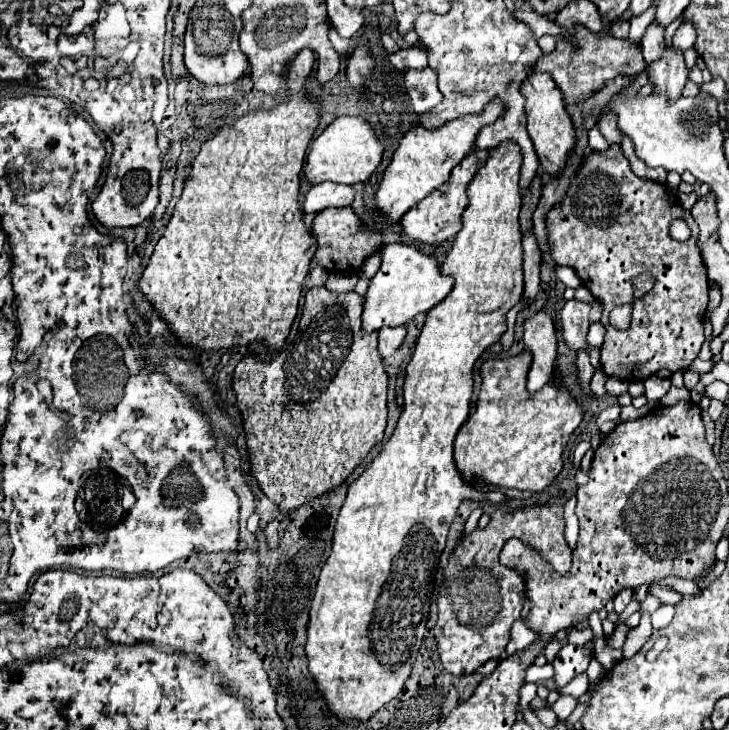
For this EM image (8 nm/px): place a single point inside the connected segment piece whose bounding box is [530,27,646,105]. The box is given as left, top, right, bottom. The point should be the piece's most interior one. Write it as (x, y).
(580, 65)

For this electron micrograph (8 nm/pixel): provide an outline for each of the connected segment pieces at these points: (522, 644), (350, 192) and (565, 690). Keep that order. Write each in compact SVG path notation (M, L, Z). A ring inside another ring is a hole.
M518 619L512 626L510 641L506 647L508 655L529 648L536 641L535 632L527 627L523 619Z
M318 183L312 185L304 197L302 209L304 213L318 213L326 207L346 207L354 201L354 189L342 183Z
M582 673L573 678L568 684L562 687L559 691L562 695L570 695L579 698L589 688L589 681L586 673Z

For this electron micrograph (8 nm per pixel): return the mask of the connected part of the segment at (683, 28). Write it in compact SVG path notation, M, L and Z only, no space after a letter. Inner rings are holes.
M682 23L673 36L672 46L675 49L685 51L693 47L695 39L696 31L692 23Z

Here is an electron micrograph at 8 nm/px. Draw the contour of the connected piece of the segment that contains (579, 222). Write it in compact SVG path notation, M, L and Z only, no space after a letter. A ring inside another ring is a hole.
M608 147L604 153L594 151L584 159L580 171L572 175L562 205L554 207L546 215L546 229L550 237L552 259L558 265L574 267L582 285L588 287L604 307L600 323L606 327L606 337L600 349L600 365L608 377L616 377L622 381L644 381L662 369L668 369L672 373L678 369L688 369L692 359L698 357L704 343L702 321L708 305L708 275L706 265L700 257L700 249L696 247L698 225L690 217L690 211L682 209L680 203L676 203L668 187L636 177L620 147ZM676 219L684 219L688 223L692 231L690 239L676 241L670 237L670 225ZM646 271L652 273L656 279L654 289L644 297L634 297L632 281L636 275ZM624 303L632 303L632 323L626 331L618 331L610 327L608 313L616 305Z

